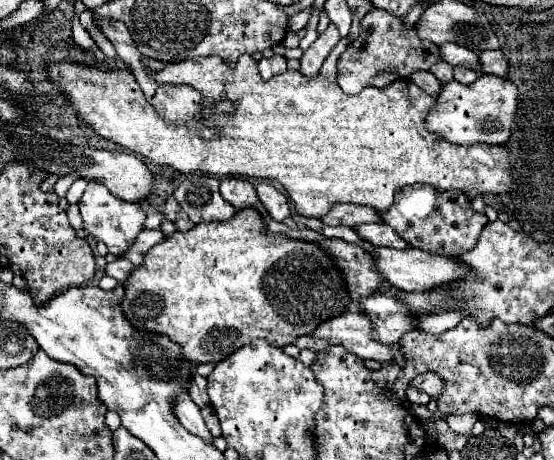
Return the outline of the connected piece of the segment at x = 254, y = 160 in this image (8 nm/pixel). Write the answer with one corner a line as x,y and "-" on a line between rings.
341,39
339,45
335,45
335,49
331,51
331,55
327,57
325,65
321,67
319,75
317,77
307,77
307,75
301,75
299,71
285,71
285,75
279,75
279,77
273,77
269,81
265,81
261,75
259,75
259,69
257,69
257,61
249,55
249,53
243,53
239,57
239,63
235,67
227,67
227,63
223,59
219,59
217,55
211,55
211,57
195,57
195,59
185,59
185,61
179,61
179,63
171,63
169,67
161,69
161,71
155,71
155,79
159,83
175,83
175,85
191,85
195,87
197,91
203,93
203,97
207,99
207,105
219,101
219,99
231,99
233,103
237,103
237,111
235,115
231,117
217,117
213,119
213,125
219,127
219,137
215,141
203,141
199,139
199,135
195,135
195,125
189,125
189,127
169,127
167,123
163,123
163,119
159,119
159,115
155,115
155,109
145,101
143,97
143,91
141,87
137,85
135,77
129,73
129,71
99,71
99,69
89,69
89,67
83,67
83,65
77,65
77,63
71,63
71,61
59,61
55,65
49,67
49,79
55,81
59,85
59,91
65,95
67,101
73,103
73,107
77,109
77,113
81,115
83,121
87,121
95,133
99,137
105,137
105,139
111,139
113,143
121,145
121,147
127,147
129,151
135,151
147,159
151,159
153,163
157,165
169,165
181,173
209,173
209,175
225,175
225,177
243,177
243,175
249,175
249,177
263,177
263,179
273,179
273,181
279,181
291,201
295,203
295,209
303,215
303,217
323,217
331,211
333,205
337,203
357,203
357,205
369,205
377,211
389,211
389,207
393,205
393,193
399,189
399,187
405,187
405,185
415,185
415,183
427,183
439,191
463,191
467,195
467,199
475,199
477,195
487,195
487,193
493,193
493,195
503,195
503,193
509,193
511,187
513,187
513,169
511,169
511,163
509,163
509,149
503,147
503,145
483,145
483,143
473,143
473,145
455,145
455,143
449,143
447,139
431,133
425,129
425,117
427,113
435,107
437,99
433,95
427,95
425,91
421,91
413,81
409,79
397,79
395,83
383,87
383,89
375,89
375,87
365,87
359,95
347,95
341,91
339,83
337,83
337,59
339,55
347,49
347,39

